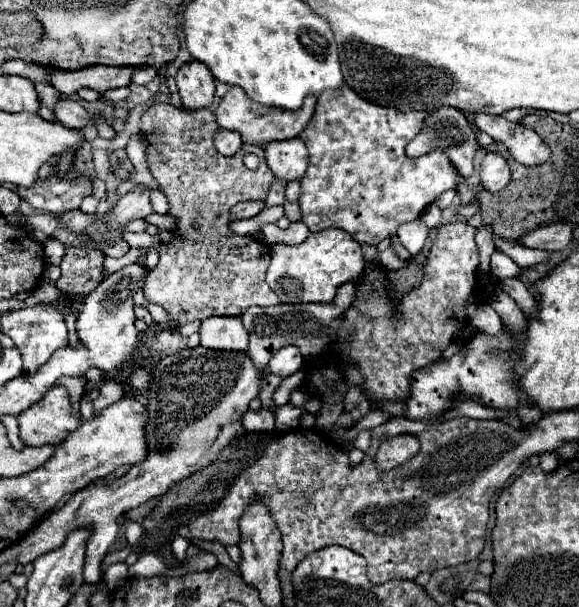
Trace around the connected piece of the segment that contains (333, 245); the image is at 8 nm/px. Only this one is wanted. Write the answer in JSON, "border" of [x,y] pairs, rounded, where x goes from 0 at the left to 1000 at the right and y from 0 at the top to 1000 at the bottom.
{"border":[[[560,377],[553,384],[535,384],[518,404],[470,407],[470,433],[459,463],[487,499],[570,499],[584,473],[622,456],[629,440],[625,410],[604,384],[591,377]]]}

